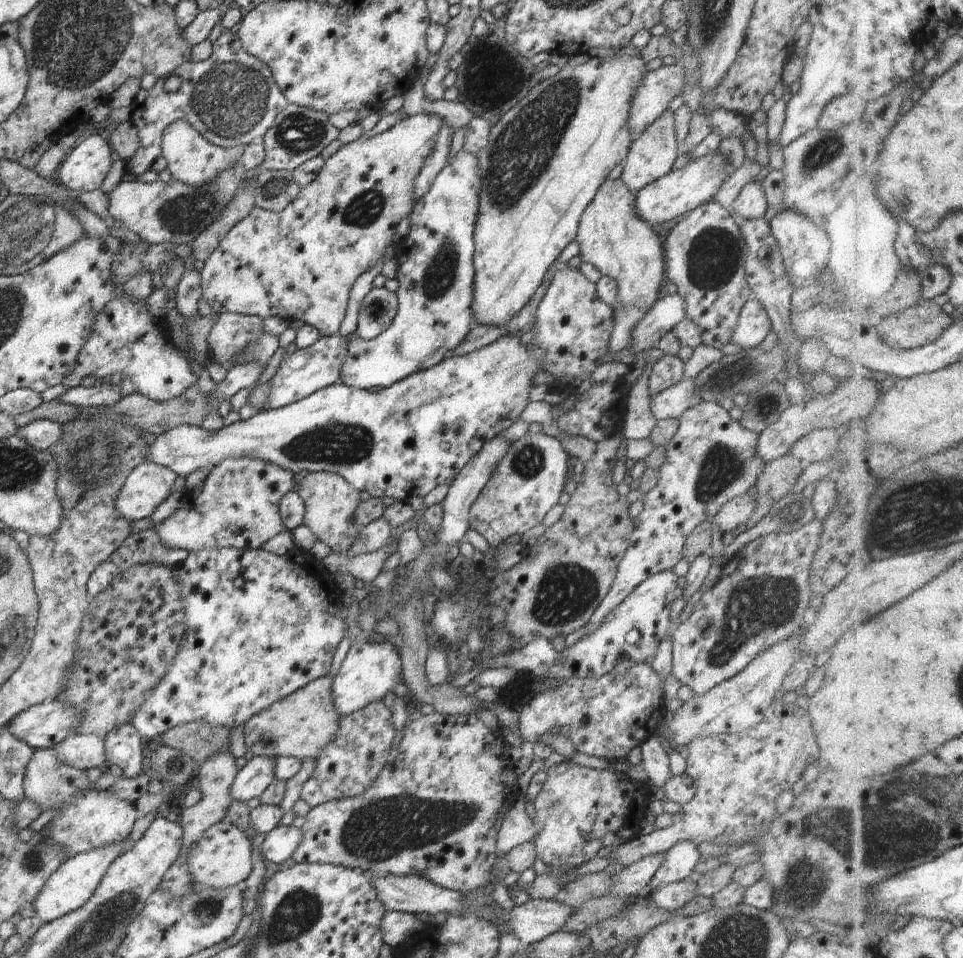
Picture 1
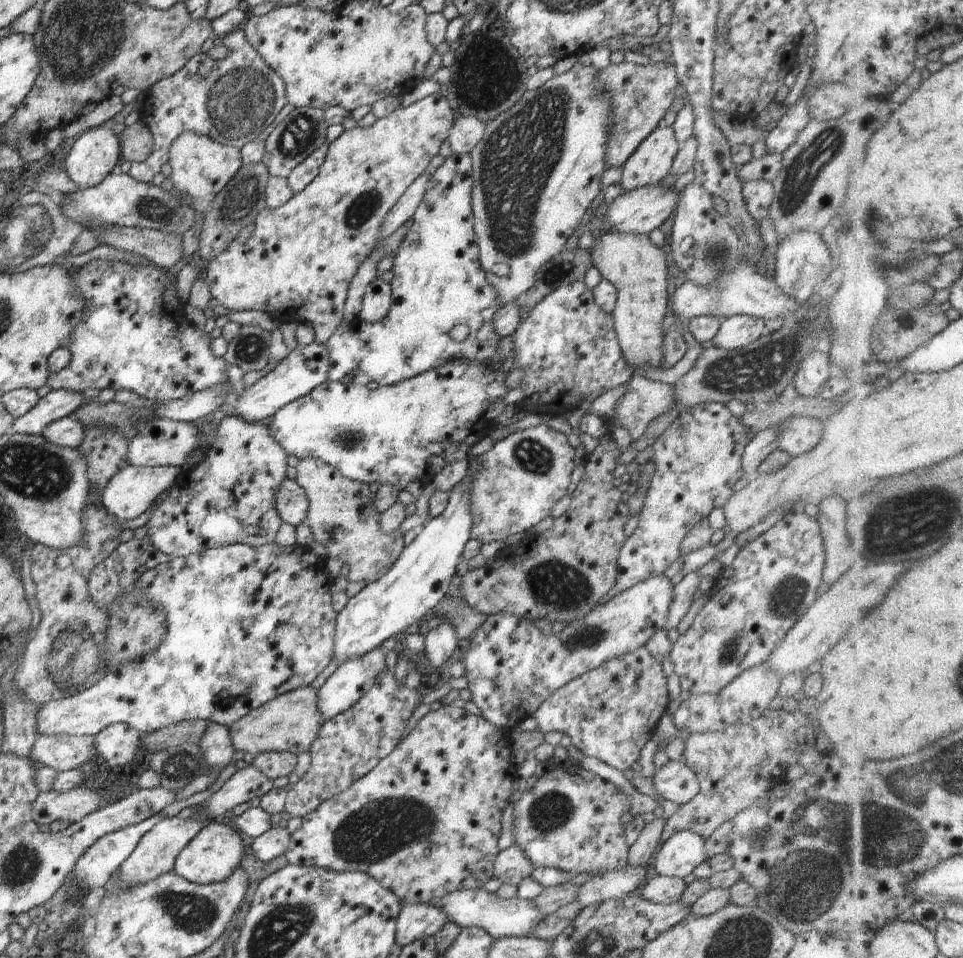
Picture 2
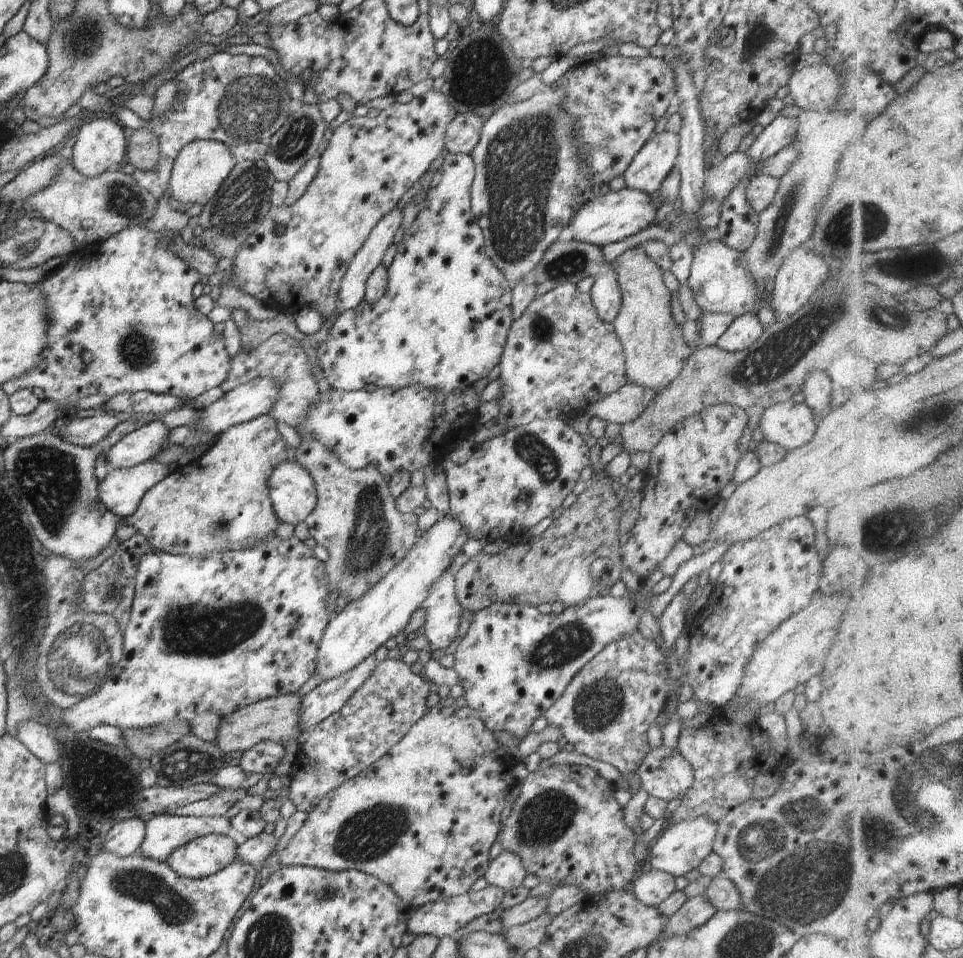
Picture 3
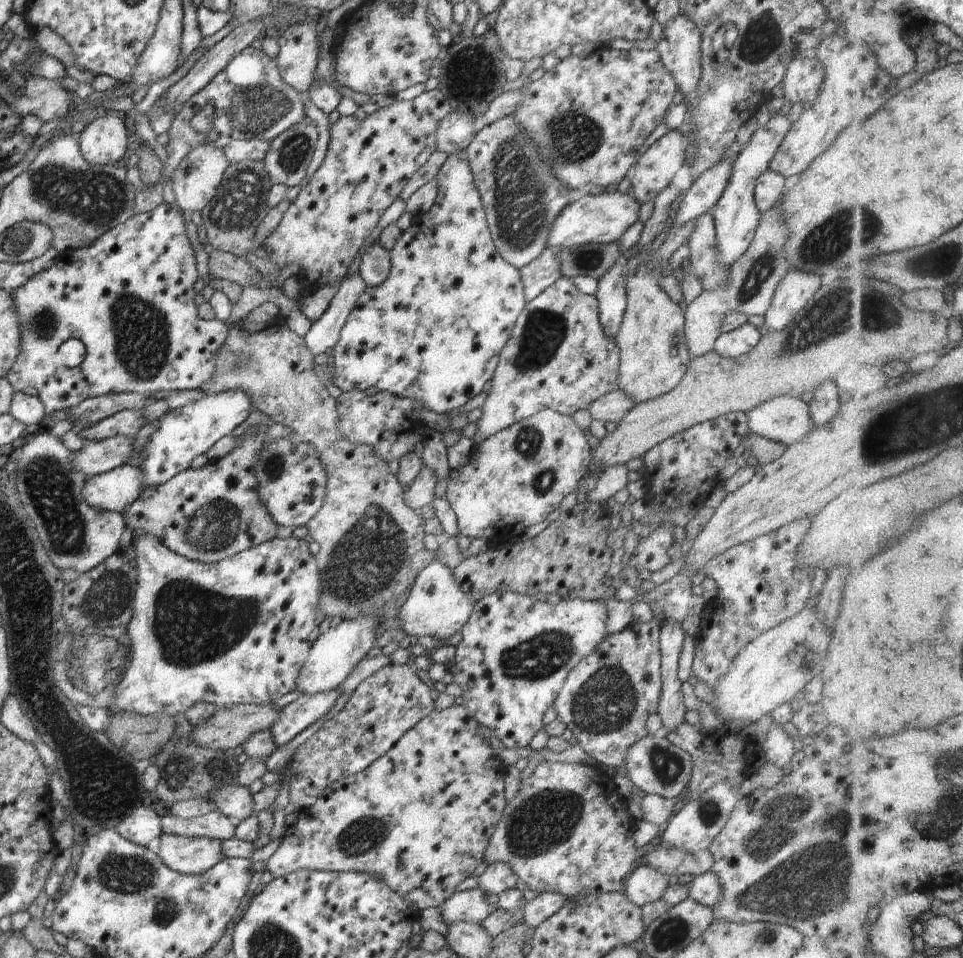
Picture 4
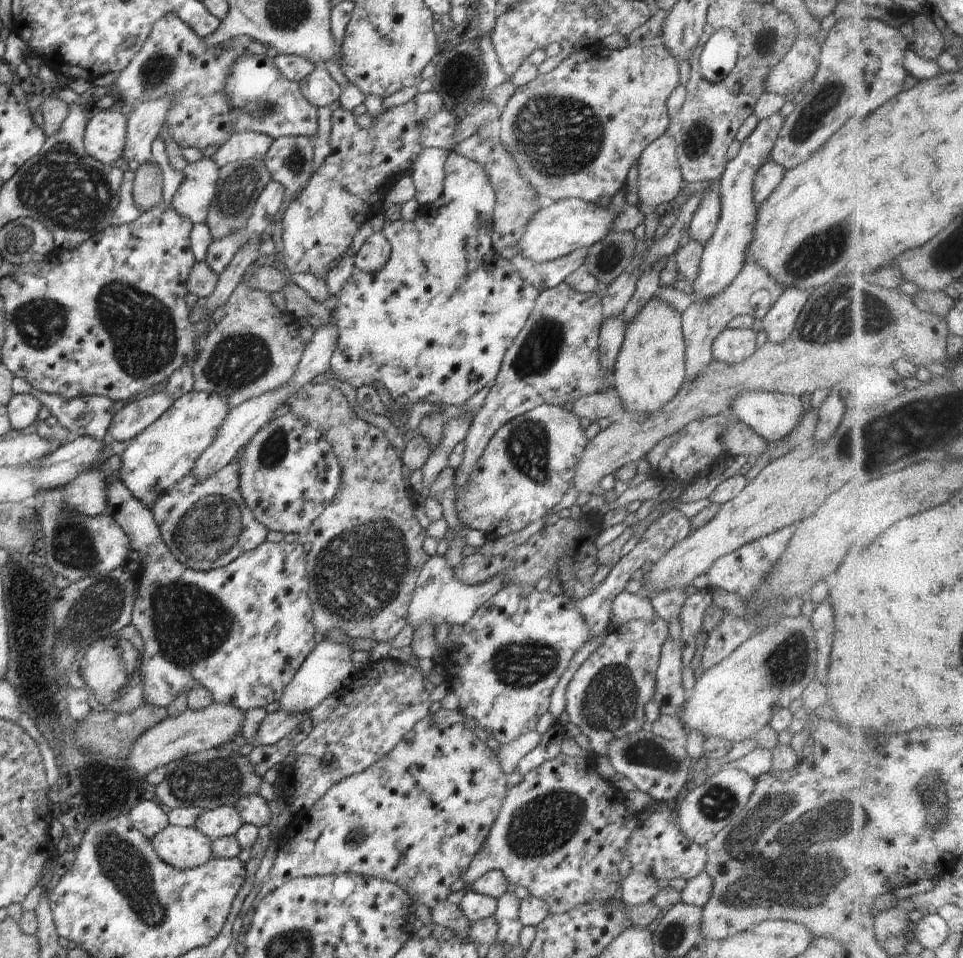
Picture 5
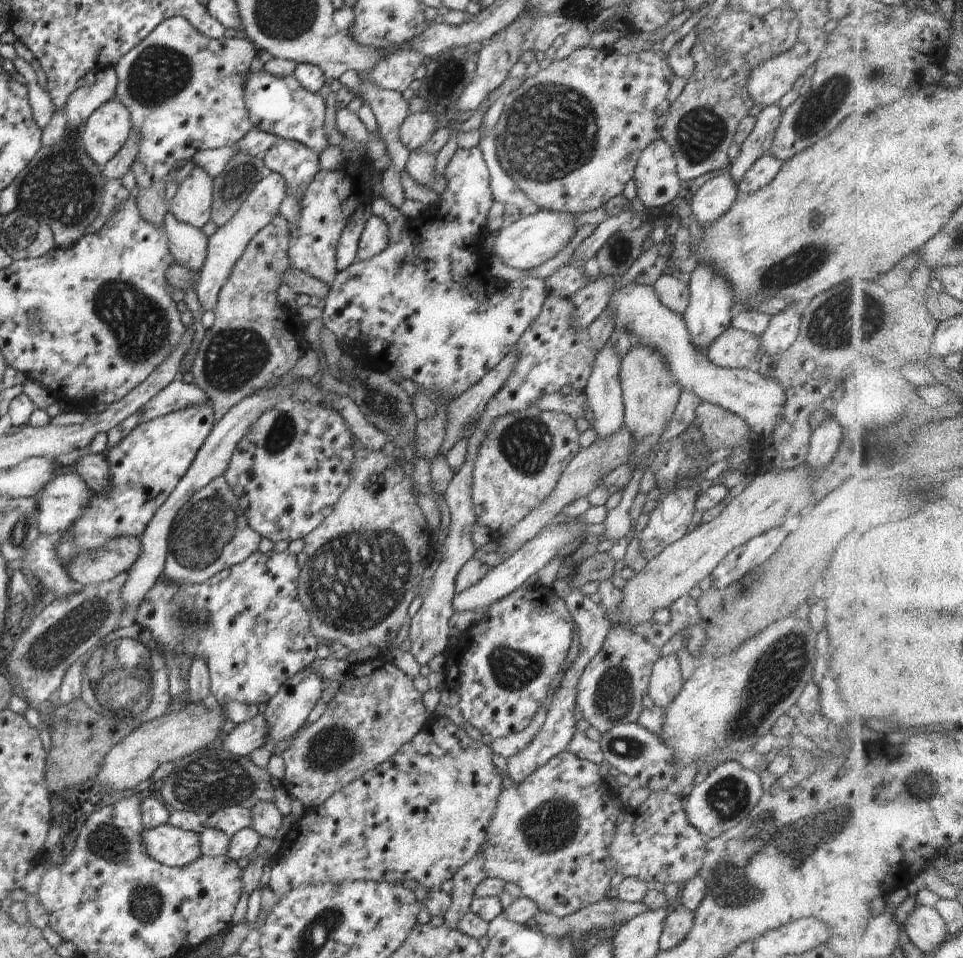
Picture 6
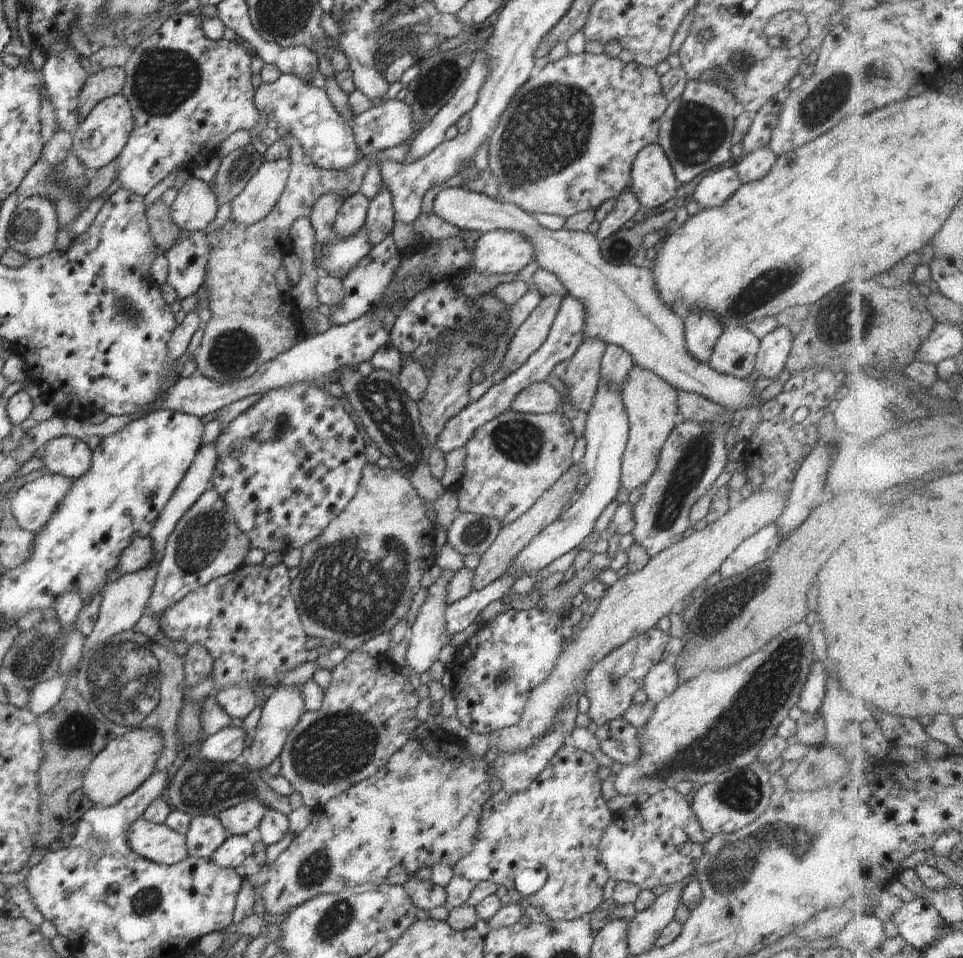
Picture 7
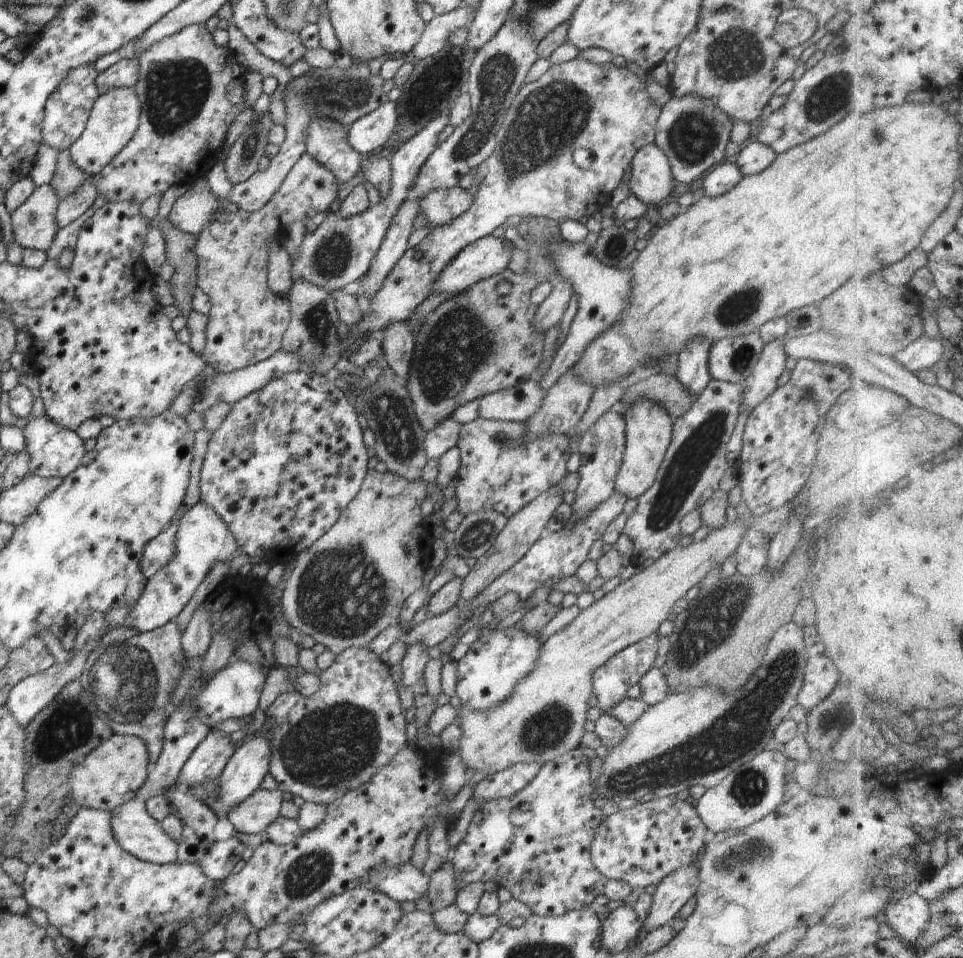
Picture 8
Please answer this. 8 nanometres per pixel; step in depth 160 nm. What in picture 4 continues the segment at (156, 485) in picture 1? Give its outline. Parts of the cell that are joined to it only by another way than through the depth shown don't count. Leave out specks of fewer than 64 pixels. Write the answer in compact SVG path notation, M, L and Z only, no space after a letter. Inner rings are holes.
M135 462L88 476L82 489L83 499L96 510L122 513L144 490L143 470Z

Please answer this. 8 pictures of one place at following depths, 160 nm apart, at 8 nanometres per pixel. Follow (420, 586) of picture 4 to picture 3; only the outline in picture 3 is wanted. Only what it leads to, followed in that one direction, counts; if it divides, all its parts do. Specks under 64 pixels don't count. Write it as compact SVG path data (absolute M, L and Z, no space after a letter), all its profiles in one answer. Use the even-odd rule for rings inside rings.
M448 570L444 571L443 575L430 587L429 595L421 604L421 608L426 612L426 621L423 626L425 636L432 650L448 648L458 637L458 626L462 610L456 596L455 577Z

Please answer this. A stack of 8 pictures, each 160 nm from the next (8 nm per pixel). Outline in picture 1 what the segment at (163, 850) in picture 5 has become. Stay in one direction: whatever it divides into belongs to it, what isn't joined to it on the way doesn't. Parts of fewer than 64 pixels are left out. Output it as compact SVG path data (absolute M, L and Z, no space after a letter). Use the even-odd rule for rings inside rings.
M225 819L213 824L189 850L187 869L194 885L223 889L247 880L253 869L252 843L243 830Z

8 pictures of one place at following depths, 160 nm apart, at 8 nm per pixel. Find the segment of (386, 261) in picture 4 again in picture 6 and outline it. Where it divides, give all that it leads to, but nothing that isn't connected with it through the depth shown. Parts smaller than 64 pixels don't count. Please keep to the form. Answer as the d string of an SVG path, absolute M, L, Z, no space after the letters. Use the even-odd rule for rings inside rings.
M374 214L366 222L357 248L357 260L365 261L386 250L389 241L387 222Z

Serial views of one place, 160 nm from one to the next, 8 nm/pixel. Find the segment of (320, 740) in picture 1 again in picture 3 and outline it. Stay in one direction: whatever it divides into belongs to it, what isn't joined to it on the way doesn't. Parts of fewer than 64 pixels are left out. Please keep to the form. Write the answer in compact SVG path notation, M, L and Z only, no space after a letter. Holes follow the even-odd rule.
M292 693L255 702L235 710L221 719L215 744L219 746L220 751L229 756L231 752L238 750L246 752L262 741L280 744L290 740L297 741L302 732L299 727L302 699L297 693Z

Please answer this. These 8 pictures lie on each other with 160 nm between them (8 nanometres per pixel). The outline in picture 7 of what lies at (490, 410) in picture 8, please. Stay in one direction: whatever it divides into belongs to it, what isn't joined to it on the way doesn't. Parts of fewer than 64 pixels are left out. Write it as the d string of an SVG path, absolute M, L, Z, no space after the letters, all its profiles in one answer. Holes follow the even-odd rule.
M541 382L519 392L509 410L528 414L553 413L560 410L561 404L560 393L549 382Z

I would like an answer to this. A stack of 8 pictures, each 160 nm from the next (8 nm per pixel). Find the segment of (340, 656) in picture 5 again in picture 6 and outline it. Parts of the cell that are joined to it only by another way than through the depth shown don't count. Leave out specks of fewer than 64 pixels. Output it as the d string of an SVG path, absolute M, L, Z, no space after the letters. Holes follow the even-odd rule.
M312 666L297 672L289 678L278 692L267 702L264 718L269 726L269 741L277 743L284 741L286 737L293 737L304 726L306 719L316 702L322 698L323 676Z

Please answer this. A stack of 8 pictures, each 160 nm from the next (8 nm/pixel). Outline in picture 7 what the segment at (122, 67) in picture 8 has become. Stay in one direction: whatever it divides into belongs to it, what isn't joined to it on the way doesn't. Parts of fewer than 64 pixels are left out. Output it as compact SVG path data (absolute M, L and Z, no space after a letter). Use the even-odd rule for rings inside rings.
M108 67L89 76L77 96L78 122L81 124L101 100L120 95L125 78L120 67Z

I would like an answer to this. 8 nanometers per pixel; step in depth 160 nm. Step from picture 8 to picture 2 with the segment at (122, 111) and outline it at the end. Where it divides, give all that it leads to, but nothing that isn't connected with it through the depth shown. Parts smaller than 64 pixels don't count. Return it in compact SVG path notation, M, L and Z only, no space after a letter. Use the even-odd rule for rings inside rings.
M102 125L79 135L69 152L60 160L74 184L90 188L110 175L118 162L119 154L119 138Z

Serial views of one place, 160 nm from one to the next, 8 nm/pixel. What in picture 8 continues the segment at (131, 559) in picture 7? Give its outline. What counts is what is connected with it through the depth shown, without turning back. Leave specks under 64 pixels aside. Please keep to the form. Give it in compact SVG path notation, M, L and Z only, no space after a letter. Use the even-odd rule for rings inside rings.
M180 506L179 518L170 523L158 536L151 538L143 548L140 559L141 574L149 579L157 573L158 569L166 566L172 560L175 553L175 538L178 530L179 520L188 510L188 506Z

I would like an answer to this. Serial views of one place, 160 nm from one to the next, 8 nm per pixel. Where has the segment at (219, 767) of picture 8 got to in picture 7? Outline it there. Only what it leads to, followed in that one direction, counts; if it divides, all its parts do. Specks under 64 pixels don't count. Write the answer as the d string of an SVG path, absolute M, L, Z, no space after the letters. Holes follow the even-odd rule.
M239 723L210 735L201 746L200 756L210 762L240 761L247 748L249 735Z

